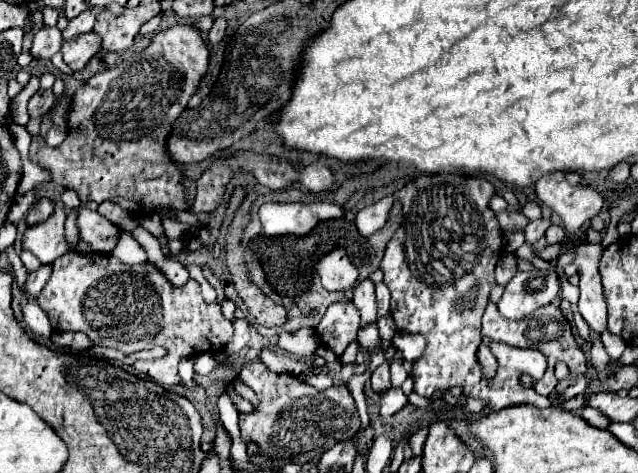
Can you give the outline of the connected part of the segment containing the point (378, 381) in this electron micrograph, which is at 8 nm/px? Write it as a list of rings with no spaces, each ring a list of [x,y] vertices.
[[[383,363],[383,365],[379,365],[375,371],[373,371],[373,375],[371,375],[371,387],[373,387],[373,391],[385,391],[385,389],[389,389],[391,387],[391,381],[389,381],[389,365],[387,363]]]

